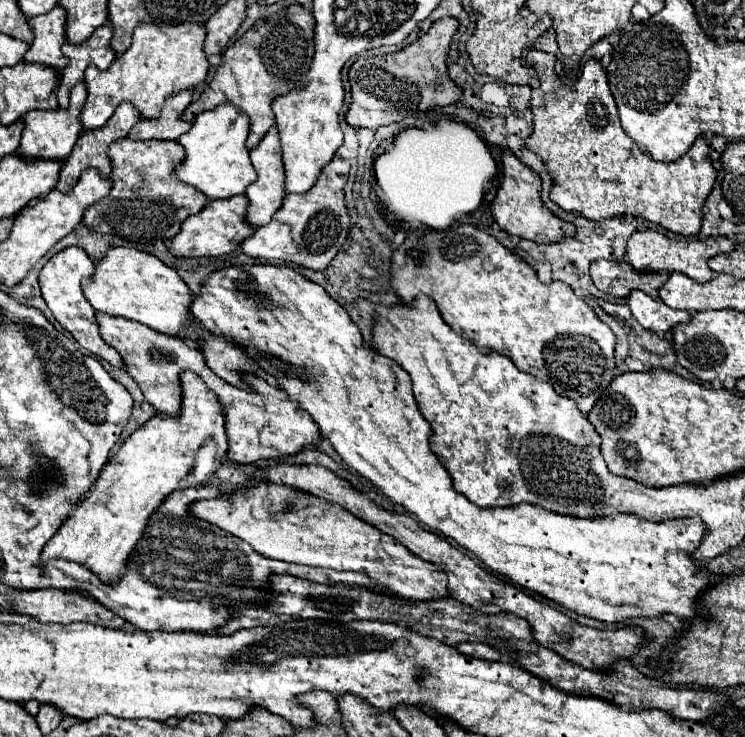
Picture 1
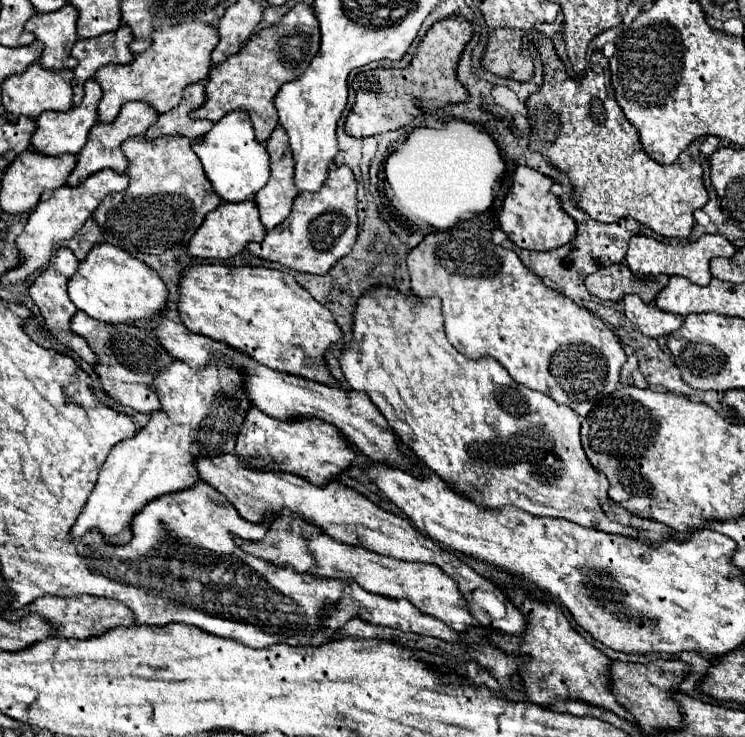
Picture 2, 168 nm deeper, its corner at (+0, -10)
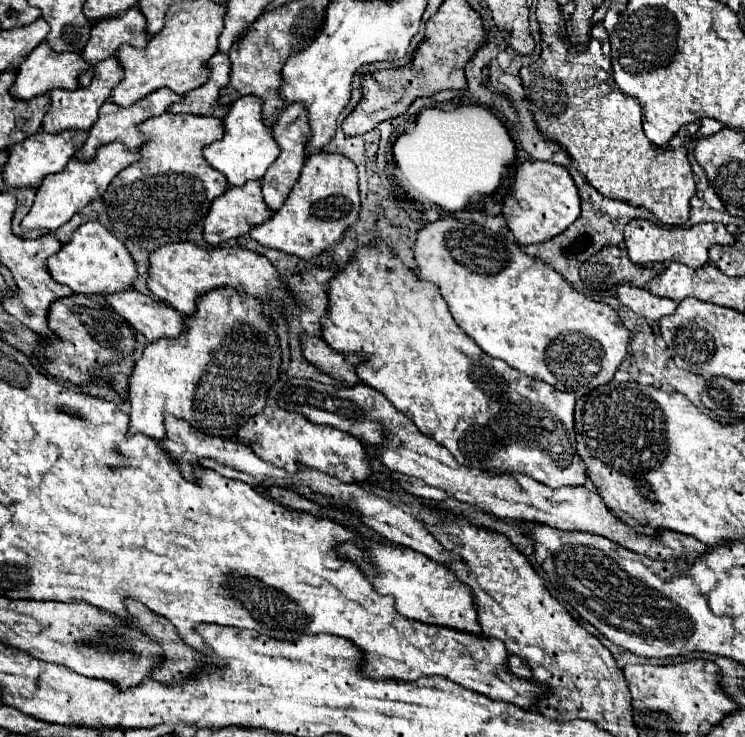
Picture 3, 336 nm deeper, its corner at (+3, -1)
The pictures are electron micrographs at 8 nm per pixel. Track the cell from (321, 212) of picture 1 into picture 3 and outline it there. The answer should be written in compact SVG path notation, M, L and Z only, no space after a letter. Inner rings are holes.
M314 153L308 157L298 183L284 205L266 223L254 227L250 235L270 249L312 259L340 241L346 227L356 221L358 211L360 195L356 165L338 153Z

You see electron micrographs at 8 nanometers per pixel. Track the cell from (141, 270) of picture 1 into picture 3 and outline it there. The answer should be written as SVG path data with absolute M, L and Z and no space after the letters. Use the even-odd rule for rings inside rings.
M98 221L82 223L72 233L72 239L64 243L56 255L48 257L46 267L54 281L68 285L74 293L82 295L106 295L130 289L132 281L136 279L136 263L132 261L128 249Z

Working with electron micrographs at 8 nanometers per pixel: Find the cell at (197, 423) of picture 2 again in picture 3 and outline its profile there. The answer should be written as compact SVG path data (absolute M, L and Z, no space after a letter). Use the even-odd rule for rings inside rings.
M220 287L204 293L196 299L196 311L186 319L184 331L176 339L154 339L140 353L132 377L128 379L128 399L130 399L130 435L142 431L144 435L160 441L164 439L164 411L180 419L188 419L190 425L196 423L216 423L216 435L228 435L232 439L236 431L254 415L262 413L266 407L268 391L280 379L280 343L276 327L262 313L260 301L240 289Z

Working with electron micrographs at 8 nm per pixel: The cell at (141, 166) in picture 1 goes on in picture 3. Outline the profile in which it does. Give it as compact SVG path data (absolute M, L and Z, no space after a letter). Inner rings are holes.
M164 113L144 121L140 131L150 137L140 149L142 159L118 173L102 195L110 223L126 235L122 237L126 249L138 257L146 257L148 251L168 241L194 241L204 245L202 221L212 201L228 189L226 177L218 175L202 155L206 145L224 137L222 119Z

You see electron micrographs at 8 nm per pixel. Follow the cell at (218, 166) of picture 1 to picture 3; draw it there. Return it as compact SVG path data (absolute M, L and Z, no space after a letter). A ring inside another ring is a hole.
M246 95L232 103L228 115L224 117L224 137L204 149L206 161L228 177L232 187L244 185L252 179L262 179L266 169L278 159L280 147L272 135L272 127L262 121L262 99L254 95Z

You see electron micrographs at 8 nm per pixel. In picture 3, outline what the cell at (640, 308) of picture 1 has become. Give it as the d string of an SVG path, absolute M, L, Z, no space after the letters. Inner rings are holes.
M630 283L618 285L616 295L618 295L618 299L620 299L626 307L630 307L634 313L642 315L642 317L648 319L648 321L660 321L662 317L674 313L674 311L676 311L676 305L678 305L678 303L672 301L672 299L652 295L650 291L640 289L640 287L636 287L636 285L630 285Z

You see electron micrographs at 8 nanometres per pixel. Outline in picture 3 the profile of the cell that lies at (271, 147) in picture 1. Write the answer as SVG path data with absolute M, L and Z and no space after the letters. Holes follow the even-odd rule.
M294 103L294 105L288 105L284 109L284 113L278 119L278 123L274 125L274 137L276 137L282 153L272 163L272 167L266 171L266 175L262 177L262 193L264 193L266 205L272 211L278 211L284 205L284 201L286 201L288 193L292 191L294 183L298 181L300 171L304 167L304 159L306 159L306 143L310 141L310 123L308 123L306 107L302 103Z

